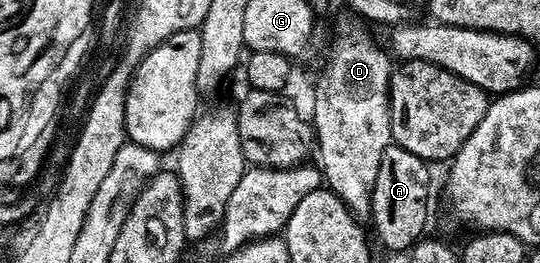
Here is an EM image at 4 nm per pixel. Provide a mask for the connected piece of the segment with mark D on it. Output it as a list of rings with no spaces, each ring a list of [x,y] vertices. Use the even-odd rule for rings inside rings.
[[[350,27],[334,39],[330,47],[330,56],[326,59],[326,68],[318,75],[318,84],[314,87],[314,115],[312,126],[316,140],[317,166],[322,172],[325,186],[344,201],[346,207],[357,215],[359,220],[370,219],[372,189],[376,189],[376,173],[380,173],[380,161],[390,146],[390,73],[391,56],[365,31],[367,28]]]

